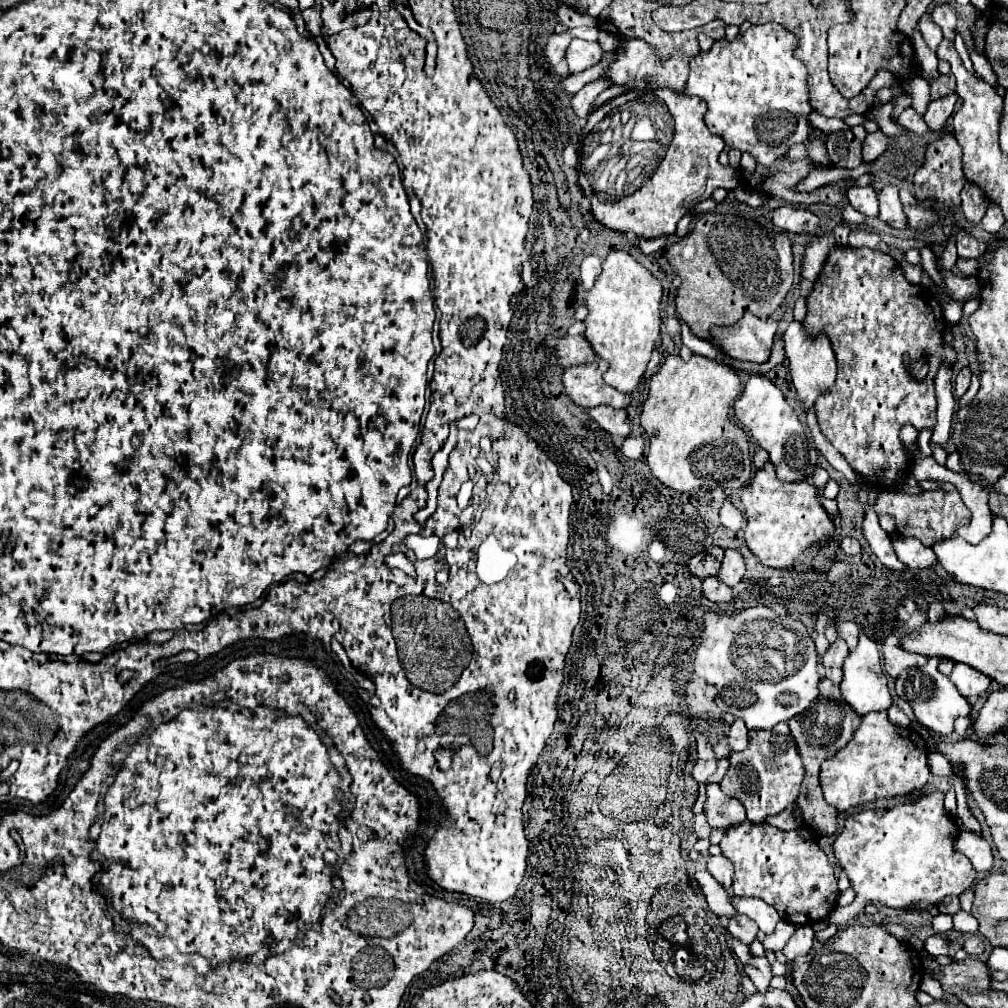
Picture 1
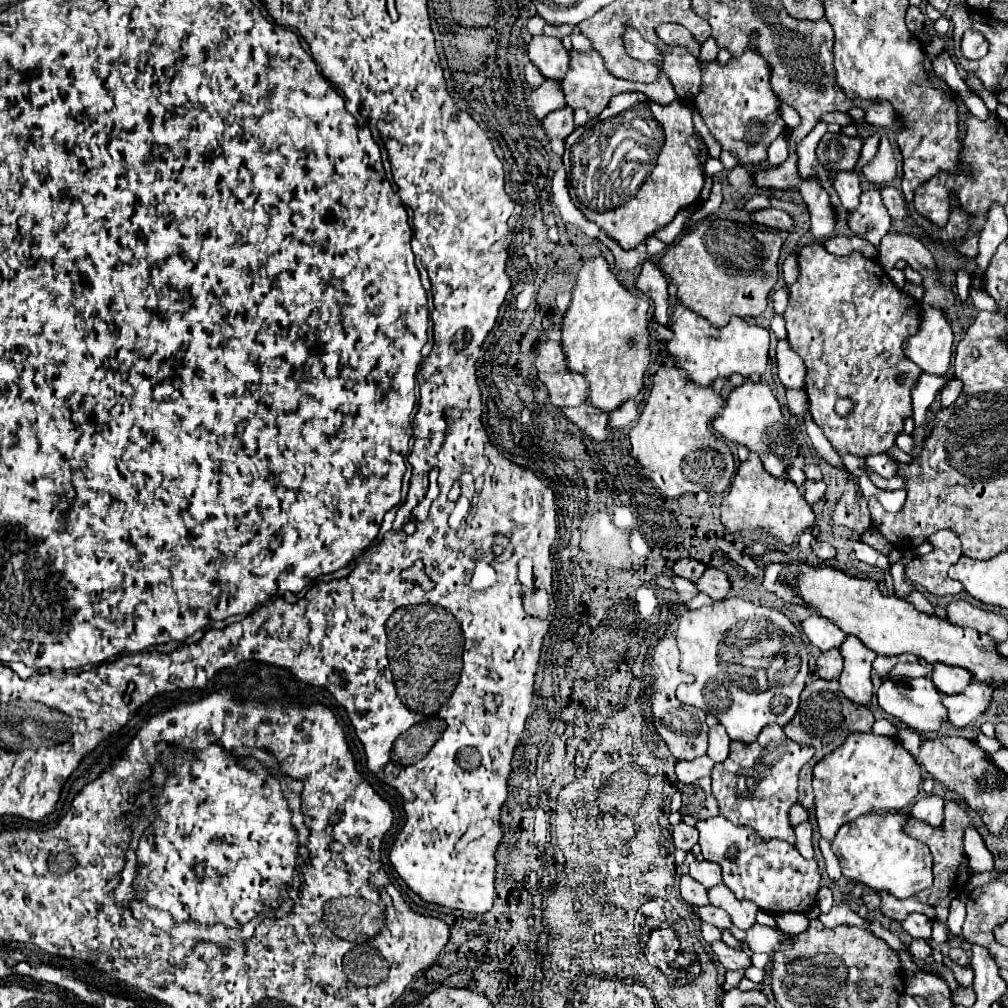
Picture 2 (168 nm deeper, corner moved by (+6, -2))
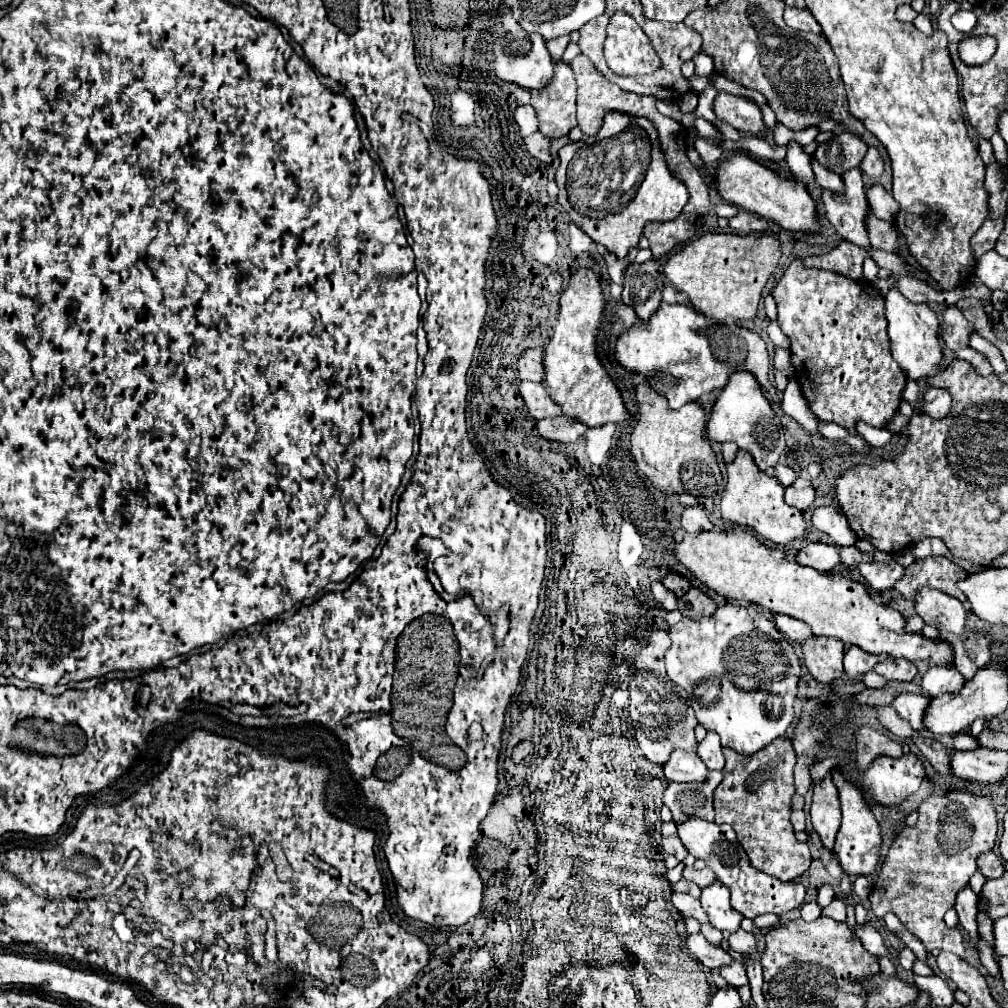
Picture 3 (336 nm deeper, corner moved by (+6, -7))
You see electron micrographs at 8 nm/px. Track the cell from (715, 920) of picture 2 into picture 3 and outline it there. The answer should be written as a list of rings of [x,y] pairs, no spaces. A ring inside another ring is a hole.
[[[674,891],[672,897],[670,897],[670,901],[672,901],[672,905],[678,909],[678,913],[680,913],[682,917],[694,917],[694,919],[698,919],[700,923],[708,921],[704,909],[700,909],[700,901],[698,901],[698,899],[694,899],[694,897],[686,895],[686,893]]]

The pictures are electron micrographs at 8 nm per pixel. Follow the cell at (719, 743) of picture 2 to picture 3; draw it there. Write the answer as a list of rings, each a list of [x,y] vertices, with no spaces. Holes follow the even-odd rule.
[[[708,733],[706,739],[698,745],[696,753],[698,753],[698,757],[704,761],[704,765],[708,769],[722,771],[724,755],[722,755],[722,747],[720,747],[720,737],[716,737],[716,733]]]

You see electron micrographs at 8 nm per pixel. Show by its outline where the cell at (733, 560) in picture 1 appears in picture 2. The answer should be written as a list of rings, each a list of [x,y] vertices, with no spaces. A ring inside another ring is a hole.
[[[706,568],[706,572],[696,582],[696,586],[698,586],[700,592],[708,594],[712,600],[722,600],[730,592],[728,574],[722,572],[722,570],[718,570],[718,568]]]

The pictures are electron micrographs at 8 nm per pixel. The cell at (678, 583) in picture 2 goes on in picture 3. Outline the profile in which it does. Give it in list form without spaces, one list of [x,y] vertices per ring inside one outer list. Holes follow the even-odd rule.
[[[660,581],[652,583],[650,585],[650,591],[652,591],[652,597],[656,599],[656,603],[664,609],[664,611],[674,611],[676,609],[676,595],[674,593],[668,593],[664,589],[664,585],[660,585]]]

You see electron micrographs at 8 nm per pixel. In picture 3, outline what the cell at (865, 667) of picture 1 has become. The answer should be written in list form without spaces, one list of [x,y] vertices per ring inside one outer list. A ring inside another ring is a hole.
[[[850,647],[844,655],[844,671],[850,675],[850,677],[860,677],[864,675],[868,669],[872,669],[876,663],[884,661],[886,655],[872,655],[872,653],[866,653],[862,649],[856,649],[856,647]]]

